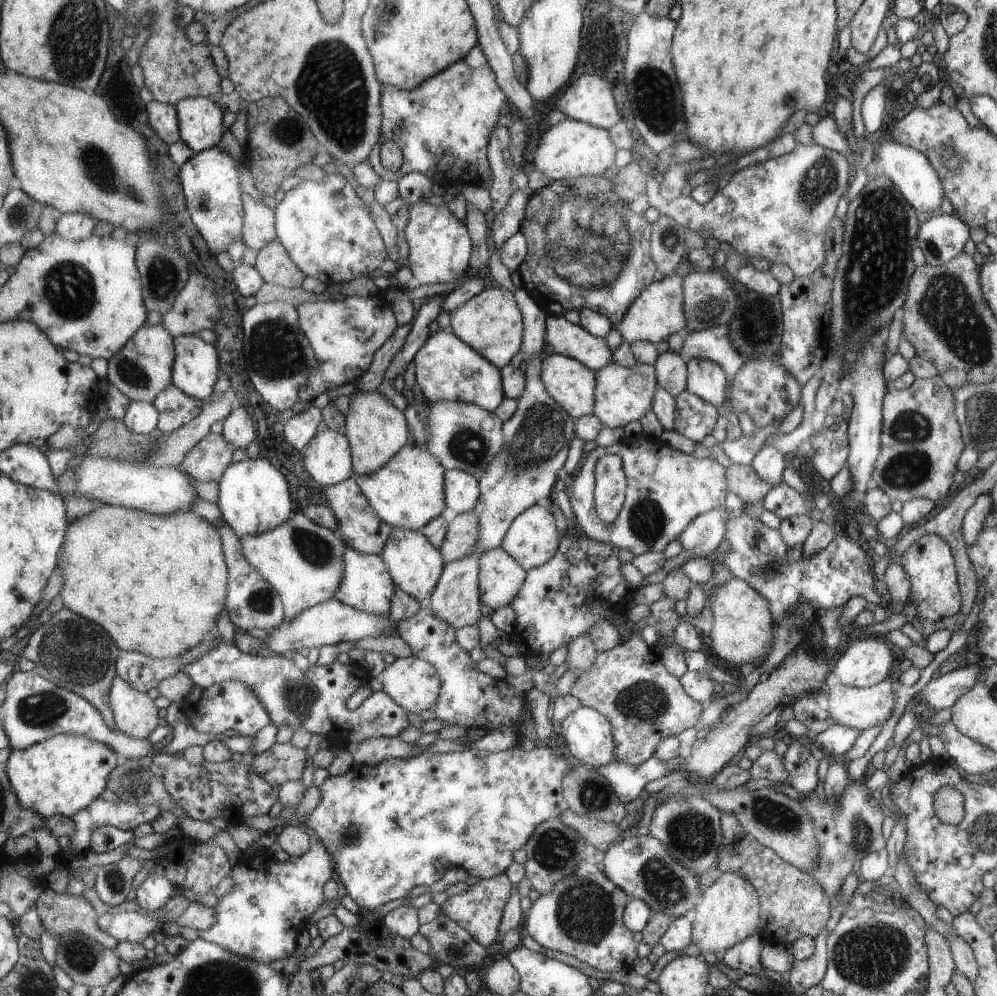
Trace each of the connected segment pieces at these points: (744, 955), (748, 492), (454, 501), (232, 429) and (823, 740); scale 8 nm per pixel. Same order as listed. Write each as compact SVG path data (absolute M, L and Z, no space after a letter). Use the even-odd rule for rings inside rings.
M756 930L741 943L733 944L728 951L720 955L721 962L737 972L762 975L759 954L765 944L765 938Z
M730 463L727 466L727 491L739 497L743 504L756 503L772 490L751 466Z
M450 469L445 480L447 507L459 513L474 511L481 497L480 480L476 474Z
M246 404L233 410L229 417L224 420L222 436L225 436L235 446L235 449L245 449L257 438L253 416L249 414L249 411L247 412Z
M841 725L829 726L820 734L812 735L813 742L821 750L829 752L832 758L842 757L854 744L861 731Z

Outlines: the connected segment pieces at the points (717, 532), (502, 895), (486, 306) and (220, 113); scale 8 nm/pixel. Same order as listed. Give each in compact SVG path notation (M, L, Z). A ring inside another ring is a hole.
M725 507L698 515L677 536L681 550L691 551L693 557L713 557L725 533Z
M503 872L501 875L492 878L480 879L467 890L448 897L441 904L441 913L451 918L454 922L459 922L481 946L491 946L499 939L501 922L504 920L505 906L513 894L515 886L511 883L509 874Z
M505 288L483 290L469 302L455 308L449 315L450 330L499 369L510 364L513 356L522 351L525 337L524 313L521 312L514 293Z
M185 98L176 105L180 123L180 140L193 154L217 147L225 134L225 110L211 98Z

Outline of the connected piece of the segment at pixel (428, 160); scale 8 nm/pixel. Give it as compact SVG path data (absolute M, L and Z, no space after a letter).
M479 43L465 59L431 76L415 90L407 91L385 84L381 108L384 113L385 138L397 141L403 154L401 168L391 172L381 164L379 146L373 150L369 161L382 180L398 182L410 172L420 172L442 185L455 182L463 186L482 185L482 181L492 175L488 156L489 140L497 128L497 122L501 120L501 112L509 108L513 114L513 126L509 126L513 134L511 142L515 158L513 186L515 192L530 186L529 174L518 168L519 164L523 165L523 150L529 138L527 122L518 115L507 94L500 88L496 73Z

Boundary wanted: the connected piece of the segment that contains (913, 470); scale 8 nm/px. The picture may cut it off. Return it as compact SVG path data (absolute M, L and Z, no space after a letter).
M938 375L926 380L917 378L908 388L887 389L883 400L880 455L872 471L872 485L900 503L913 498L938 503L949 492L951 476L963 448L954 414L953 388Z

